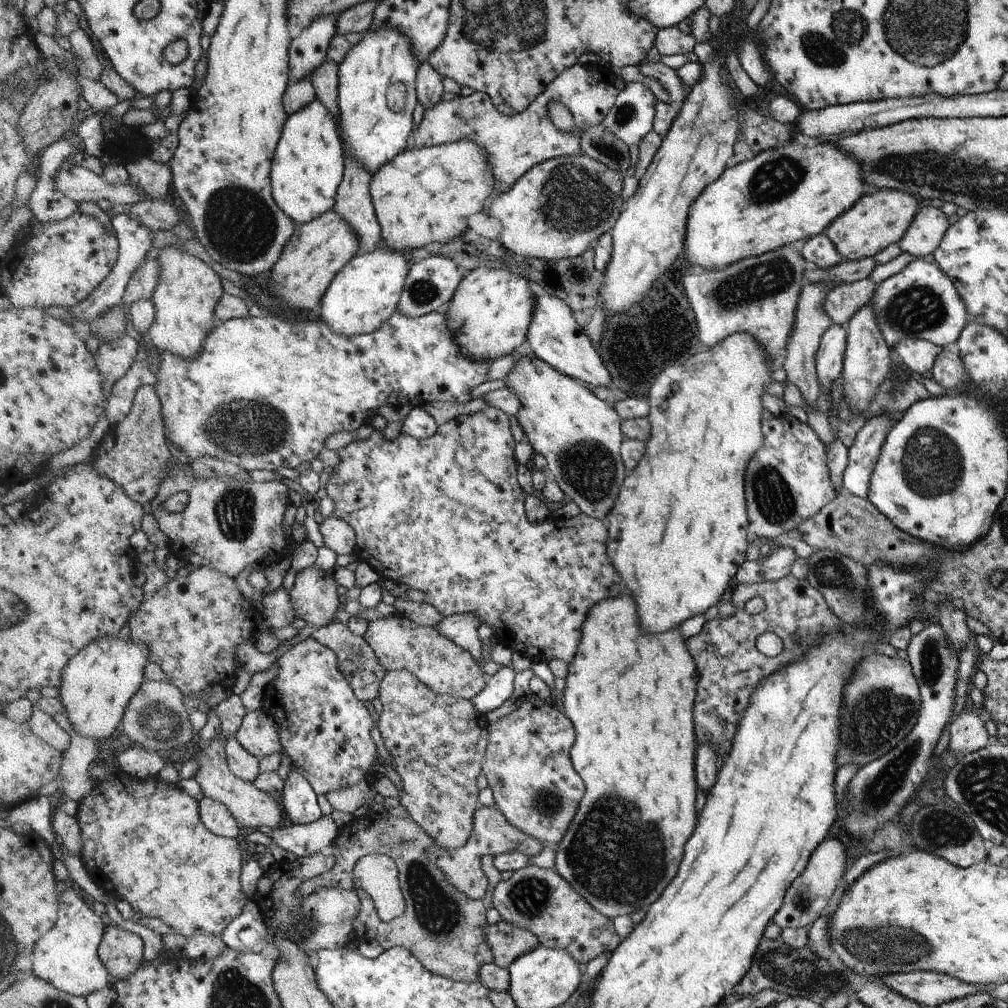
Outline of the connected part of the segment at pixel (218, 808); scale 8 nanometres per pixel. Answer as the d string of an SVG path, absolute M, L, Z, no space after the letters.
M204 797L201 800L201 814L206 826L215 834L229 838L243 835L242 827L232 817L226 804L211 797Z

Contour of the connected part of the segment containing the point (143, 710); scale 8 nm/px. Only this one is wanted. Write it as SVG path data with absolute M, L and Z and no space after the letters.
M146 681L142 690L132 698L129 710L123 721L123 734L147 750L172 752L194 740L197 733L192 727L192 711L186 708L184 692L169 681Z

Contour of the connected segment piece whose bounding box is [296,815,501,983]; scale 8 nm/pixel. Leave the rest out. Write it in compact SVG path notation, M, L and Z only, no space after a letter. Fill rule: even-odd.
M408 816L397 818L367 817L351 822L340 829L339 836L329 848L336 864L325 874L310 878L299 885L296 897L299 902L306 899L321 887L337 887L352 889L360 900L359 915L353 921L352 937L359 941L376 940L383 948L404 946L415 957L420 959L422 966L432 971L432 974L444 976L454 982L478 982L481 968L493 963L493 952L486 939L486 912L492 908L492 892L501 882L501 872L494 866L494 857L485 855L480 858L482 868L488 878L489 886L486 896L480 900L472 900L464 892L446 880L442 870L426 854L426 848L432 844L431 839L418 824ZM374 850L387 851L394 860L399 871L399 884L405 901L402 916L391 922L378 920L374 902L360 888L354 886L354 866L356 862Z

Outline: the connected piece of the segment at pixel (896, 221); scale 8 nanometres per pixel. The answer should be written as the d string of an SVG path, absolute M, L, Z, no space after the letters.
M876 189L872 194L862 195L845 213L832 221L827 235L838 252L848 261L874 257L890 244L905 236L916 218L919 207L918 197L898 189Z

